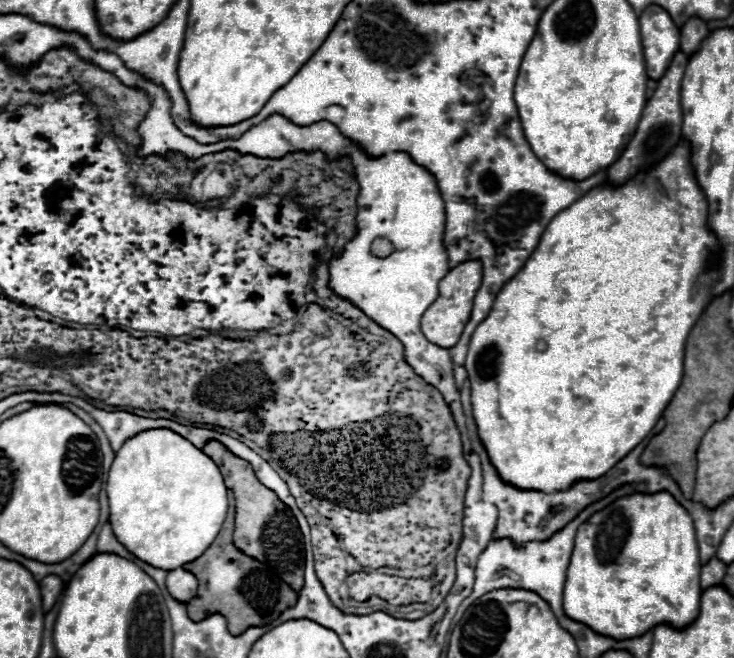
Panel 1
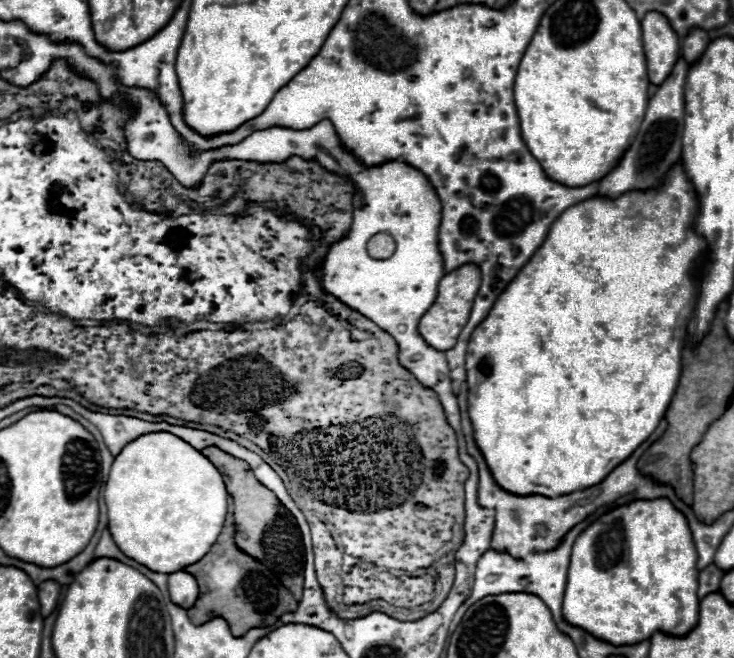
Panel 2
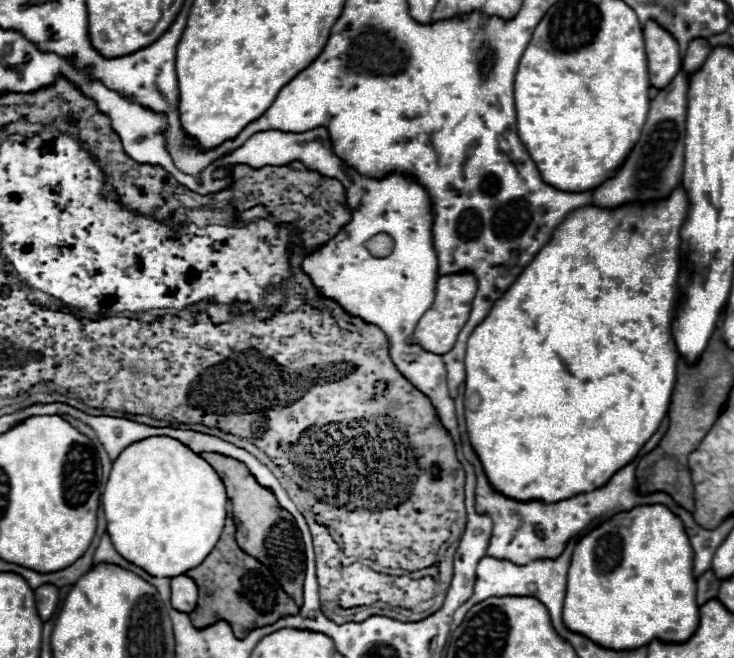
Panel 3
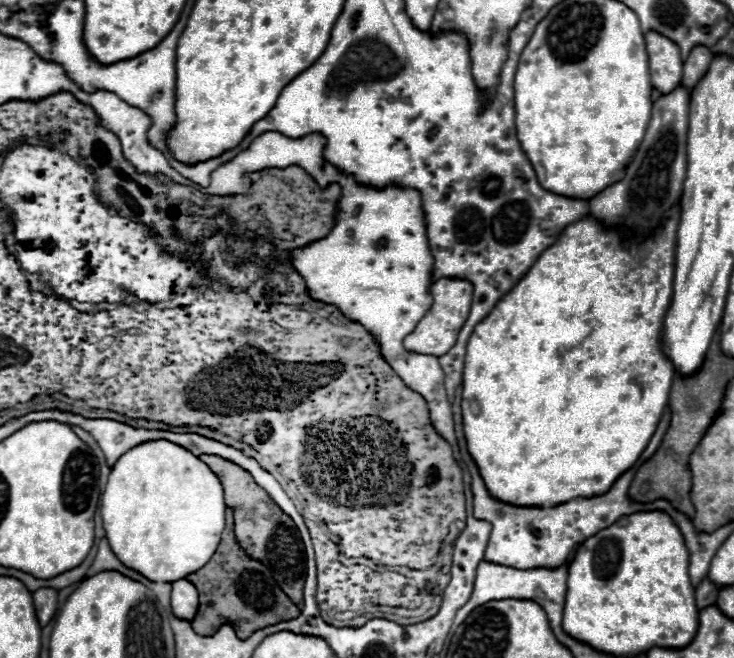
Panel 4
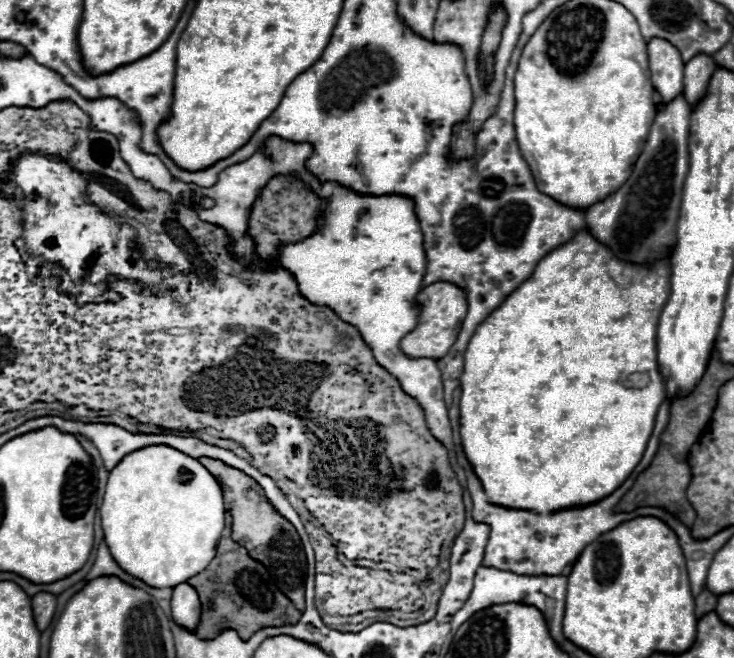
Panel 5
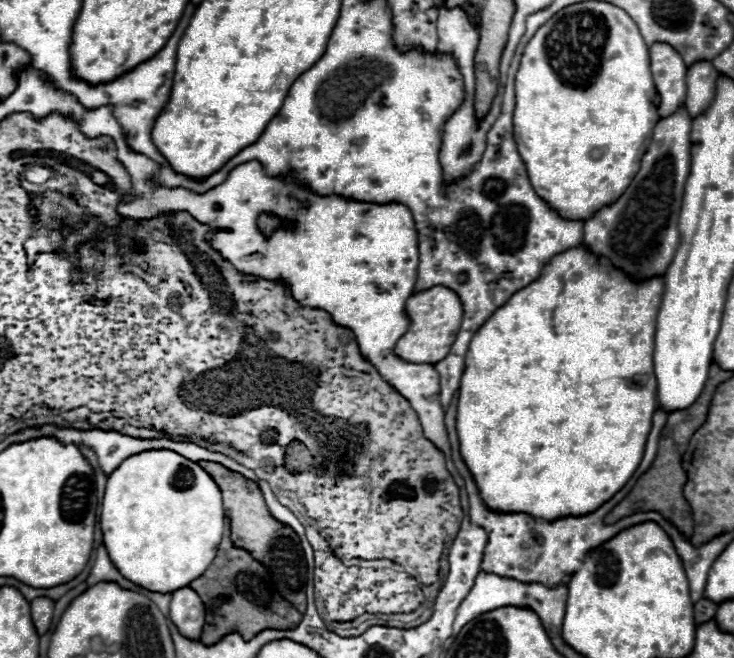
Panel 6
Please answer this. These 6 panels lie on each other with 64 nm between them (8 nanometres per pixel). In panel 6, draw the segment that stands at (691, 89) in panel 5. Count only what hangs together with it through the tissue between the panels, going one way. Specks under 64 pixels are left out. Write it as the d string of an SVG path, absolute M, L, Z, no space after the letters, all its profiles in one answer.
M700 60L686 70L686 106L688 114L694 118L712 102L714 84L718 80L718 70L712 62Z

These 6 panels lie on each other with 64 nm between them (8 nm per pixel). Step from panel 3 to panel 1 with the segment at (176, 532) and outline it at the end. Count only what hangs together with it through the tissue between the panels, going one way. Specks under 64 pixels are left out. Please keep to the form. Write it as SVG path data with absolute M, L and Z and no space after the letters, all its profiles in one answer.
M144 430L126 440L108 472L110 524L120 544L140 560L168 570L196 560L222 528L228 488L210 456L168 430Z

